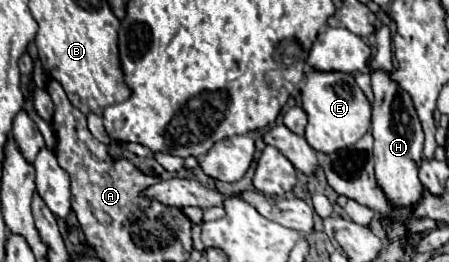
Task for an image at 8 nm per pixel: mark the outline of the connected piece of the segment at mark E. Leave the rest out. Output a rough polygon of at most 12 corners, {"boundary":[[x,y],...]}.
{"boundary":[[307,68],[305,140],[331,154],[371,128],[371,104],[345,72]]}

